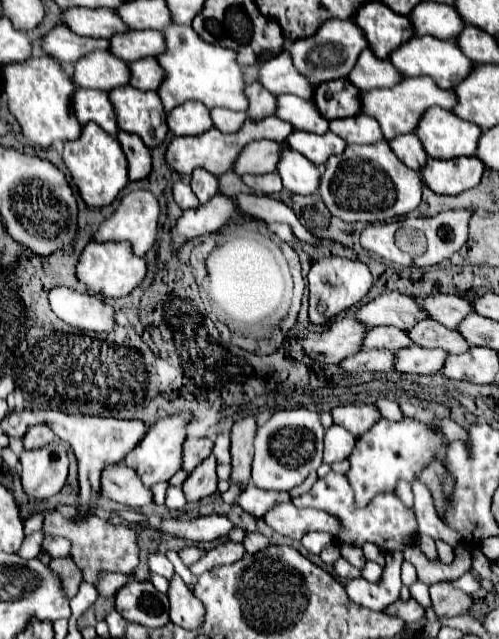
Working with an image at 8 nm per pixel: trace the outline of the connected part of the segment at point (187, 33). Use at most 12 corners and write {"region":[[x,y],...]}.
{"region":[[171,24],[165,112],[187,100],[247,112],[237,52]]}

